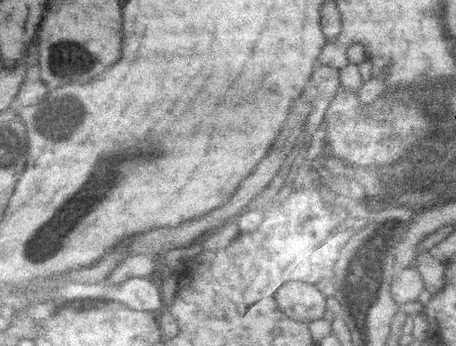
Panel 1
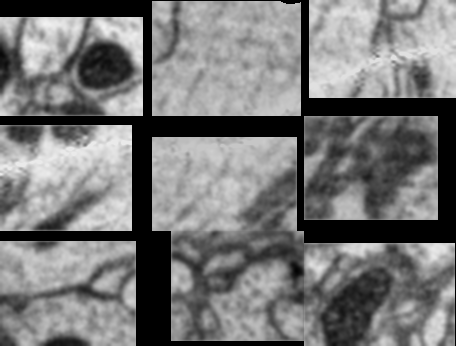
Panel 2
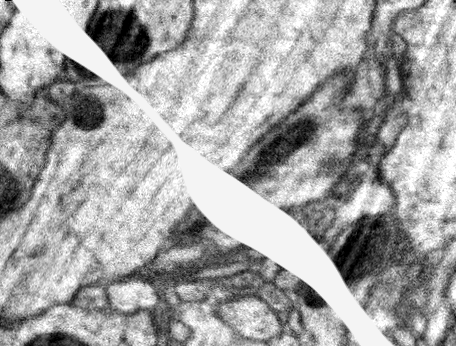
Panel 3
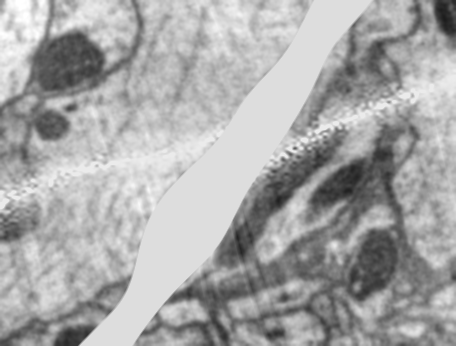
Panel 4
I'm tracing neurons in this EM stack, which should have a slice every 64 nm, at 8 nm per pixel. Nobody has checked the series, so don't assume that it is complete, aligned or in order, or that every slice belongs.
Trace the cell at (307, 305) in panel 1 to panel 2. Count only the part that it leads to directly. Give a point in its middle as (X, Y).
(299, 323)

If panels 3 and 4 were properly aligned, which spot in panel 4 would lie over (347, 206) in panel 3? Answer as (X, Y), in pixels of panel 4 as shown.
(354, 225)

